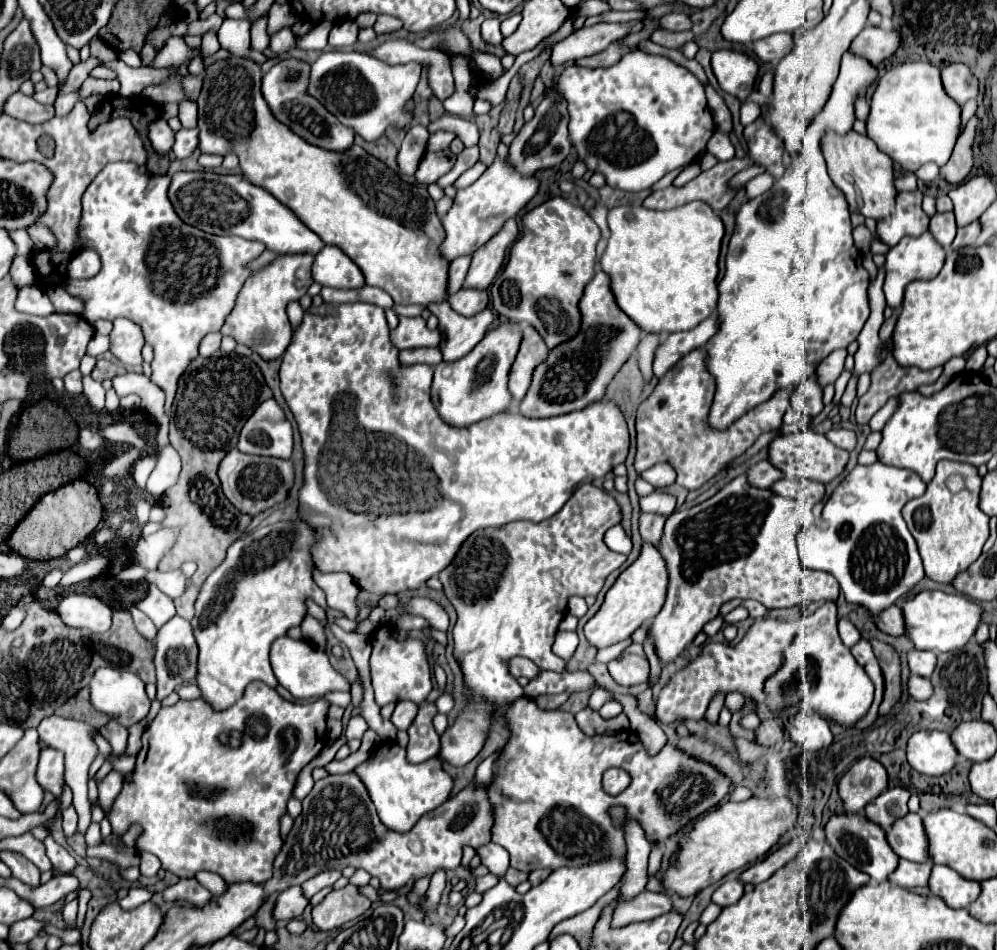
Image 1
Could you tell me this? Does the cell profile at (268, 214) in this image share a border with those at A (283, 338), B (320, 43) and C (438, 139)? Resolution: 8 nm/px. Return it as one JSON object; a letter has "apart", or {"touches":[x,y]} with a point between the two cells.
{"A":{"touches":[295,254]},"B":"apart","C":"apart"}

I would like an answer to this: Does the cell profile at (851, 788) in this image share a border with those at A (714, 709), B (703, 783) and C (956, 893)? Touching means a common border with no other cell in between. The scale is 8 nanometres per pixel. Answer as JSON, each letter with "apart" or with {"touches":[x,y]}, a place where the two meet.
{"A":"apart","B":"apart","C":"apart"}

